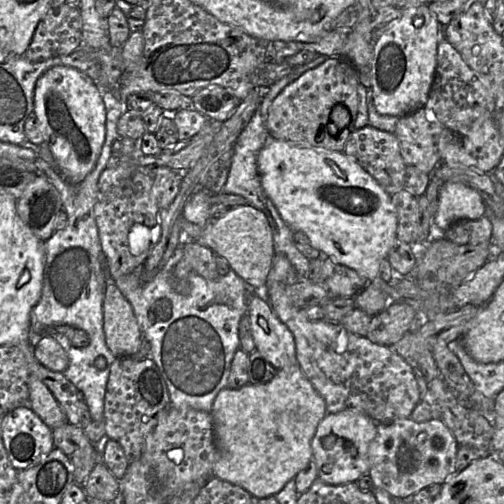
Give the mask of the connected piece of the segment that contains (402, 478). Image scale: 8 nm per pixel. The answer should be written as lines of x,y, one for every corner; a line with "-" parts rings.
402,418
390,423
378,423
377,435
368,451
369,476
373,487
384,490
392,498
411,498
432,484
443,484
457,472
456,456
459,444
440,418
416,422

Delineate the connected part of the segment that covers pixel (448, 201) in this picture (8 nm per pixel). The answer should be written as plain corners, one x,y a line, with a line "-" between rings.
444,182
439,186
438,208
433,217
435,233
444,233
453,223
478,220
486,215
481,195
459,182

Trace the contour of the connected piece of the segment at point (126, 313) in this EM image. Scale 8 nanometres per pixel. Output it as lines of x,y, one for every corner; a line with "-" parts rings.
110,275
103,301
103,329
109,350
116,357
135,354
141,345
141,330
128,300

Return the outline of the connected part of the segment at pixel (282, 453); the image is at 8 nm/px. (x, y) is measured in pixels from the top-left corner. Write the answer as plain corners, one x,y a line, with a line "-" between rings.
297,363
277,370
274,378
266,384
248,383
239,389
231,389
229,387
222,389
215,397
210,413
212,415
214,442
216,447
216,460
213,467
213,476
237,485
258,499
262,499
276,495
290,480
295,479
296,475
313,460
311,441
316,433
318,424
328,412
326,410
325,400
316,391

